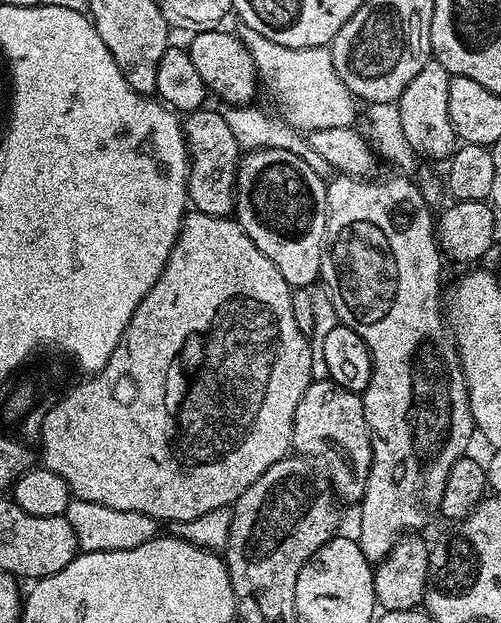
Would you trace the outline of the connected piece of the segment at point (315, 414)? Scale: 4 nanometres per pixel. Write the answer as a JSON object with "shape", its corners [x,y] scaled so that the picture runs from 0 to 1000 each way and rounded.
{"shape":[[[659,607],[623,610],[609,632],[601,632],[601,645],[593,648],[581,717],[607,735],[629,735],[621,732],[645,732],[651,726],[671,726],[685,738],[709,738],[709,758],[689,740],[665,740],[657,770],[679,804],[723,804],[725,778],[731,777],[733,761],[741,754],[741,700],[733,693],[725,637],[719,631],[689,626],[673,620]]]}

